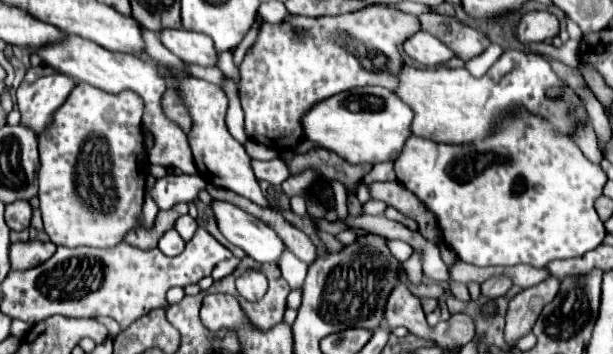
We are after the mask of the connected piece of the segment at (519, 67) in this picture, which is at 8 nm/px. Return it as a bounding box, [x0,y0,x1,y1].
[394,50,586,144]

